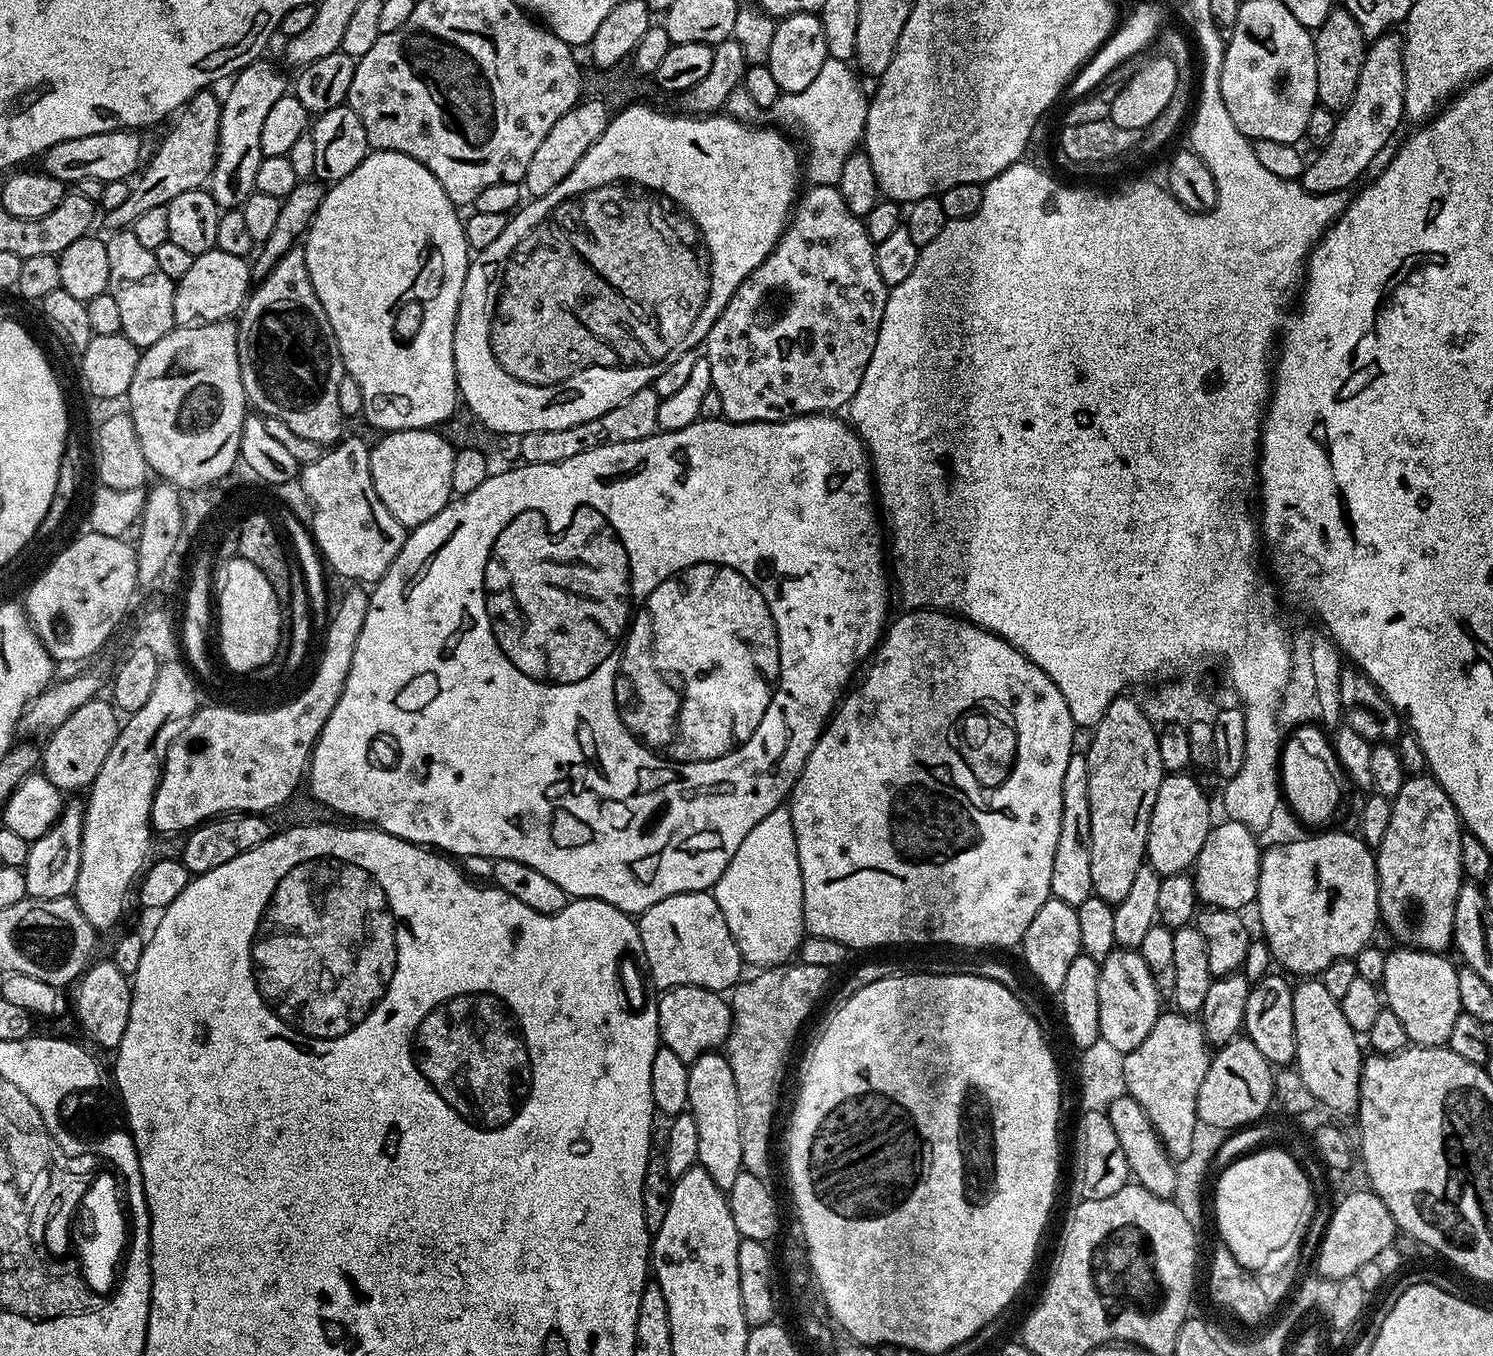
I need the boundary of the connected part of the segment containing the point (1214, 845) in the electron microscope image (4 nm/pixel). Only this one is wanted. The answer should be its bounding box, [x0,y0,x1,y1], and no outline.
[1194,819,1261,912]

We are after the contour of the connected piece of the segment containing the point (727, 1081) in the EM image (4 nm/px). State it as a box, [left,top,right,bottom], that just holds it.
[688,1051,742,1189]

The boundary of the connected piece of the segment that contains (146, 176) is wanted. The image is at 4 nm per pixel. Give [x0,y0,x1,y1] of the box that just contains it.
[102,90,222,230]

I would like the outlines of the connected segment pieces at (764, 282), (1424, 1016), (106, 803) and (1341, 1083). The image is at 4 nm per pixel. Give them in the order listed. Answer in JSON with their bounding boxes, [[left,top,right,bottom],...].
[[702,185,889,424],[1382,946,1461,1048],[74,659,196,930],[1292,978,1362,1116]]

